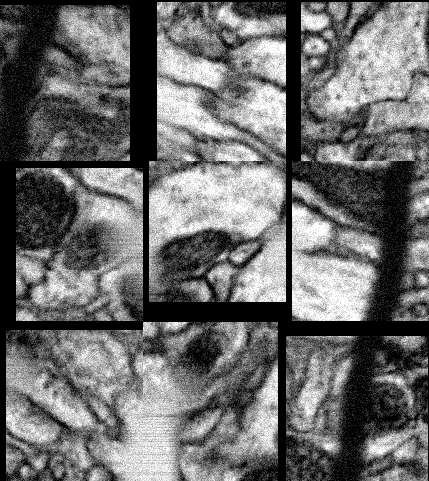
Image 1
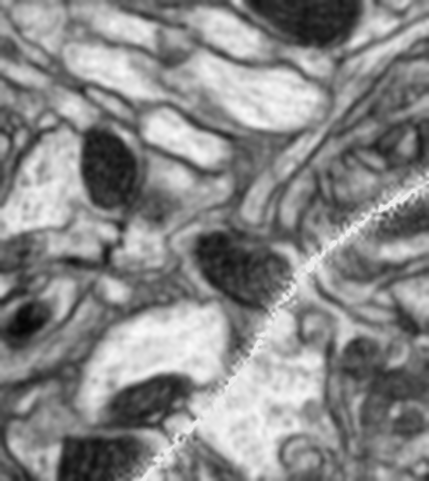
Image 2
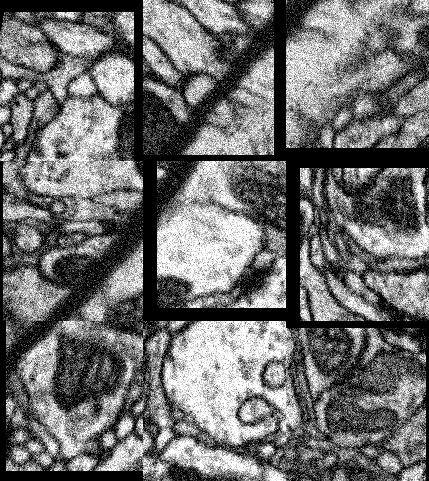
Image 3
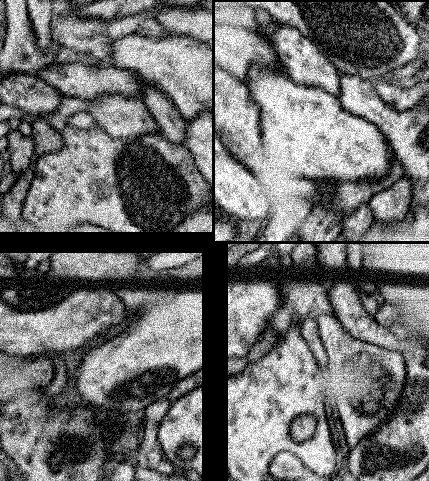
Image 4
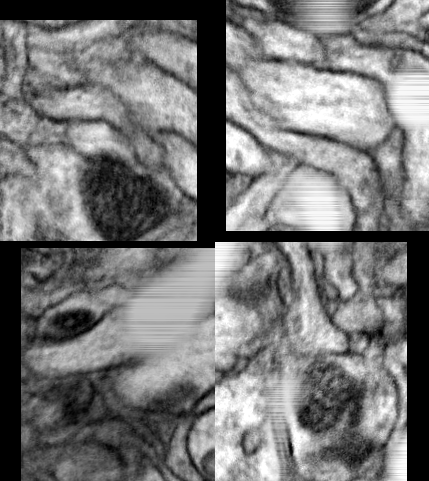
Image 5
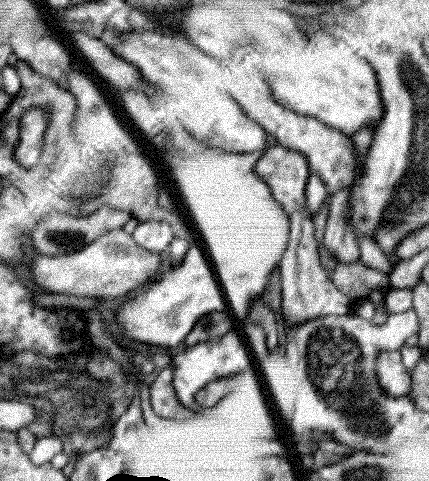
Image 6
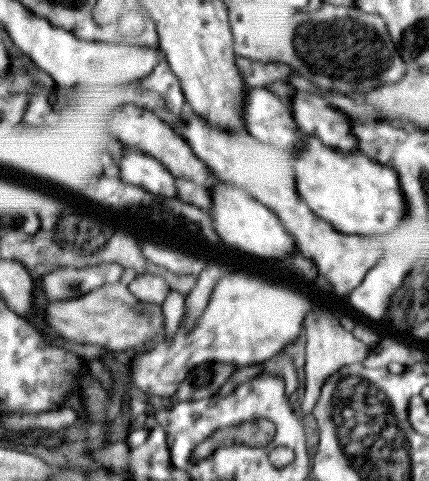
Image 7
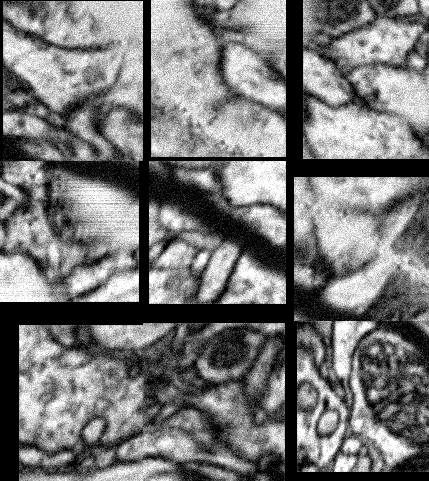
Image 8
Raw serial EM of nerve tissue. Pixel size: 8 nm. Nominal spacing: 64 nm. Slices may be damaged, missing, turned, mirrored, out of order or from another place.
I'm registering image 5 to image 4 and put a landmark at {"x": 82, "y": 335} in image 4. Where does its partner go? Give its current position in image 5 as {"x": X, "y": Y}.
{"x": 108, "y": 356}

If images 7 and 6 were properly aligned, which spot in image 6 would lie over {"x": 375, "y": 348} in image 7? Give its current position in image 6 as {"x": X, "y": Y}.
{"x": 354, "y": 298}

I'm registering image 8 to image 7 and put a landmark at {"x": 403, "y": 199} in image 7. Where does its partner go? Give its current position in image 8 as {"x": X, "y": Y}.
{"x": 402, "y": 141}

